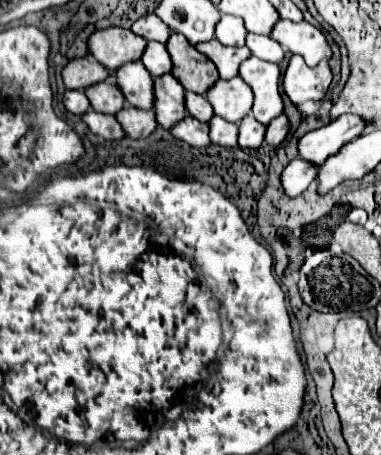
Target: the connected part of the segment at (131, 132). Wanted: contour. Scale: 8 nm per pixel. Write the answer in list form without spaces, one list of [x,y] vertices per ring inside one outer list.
[[[126,104],[122,112],[116,114],[116,118],[122,124],[126,136],[130,138],[146,138],[158,128],[158,122],[152,110],[138,110],[132,104]]]

